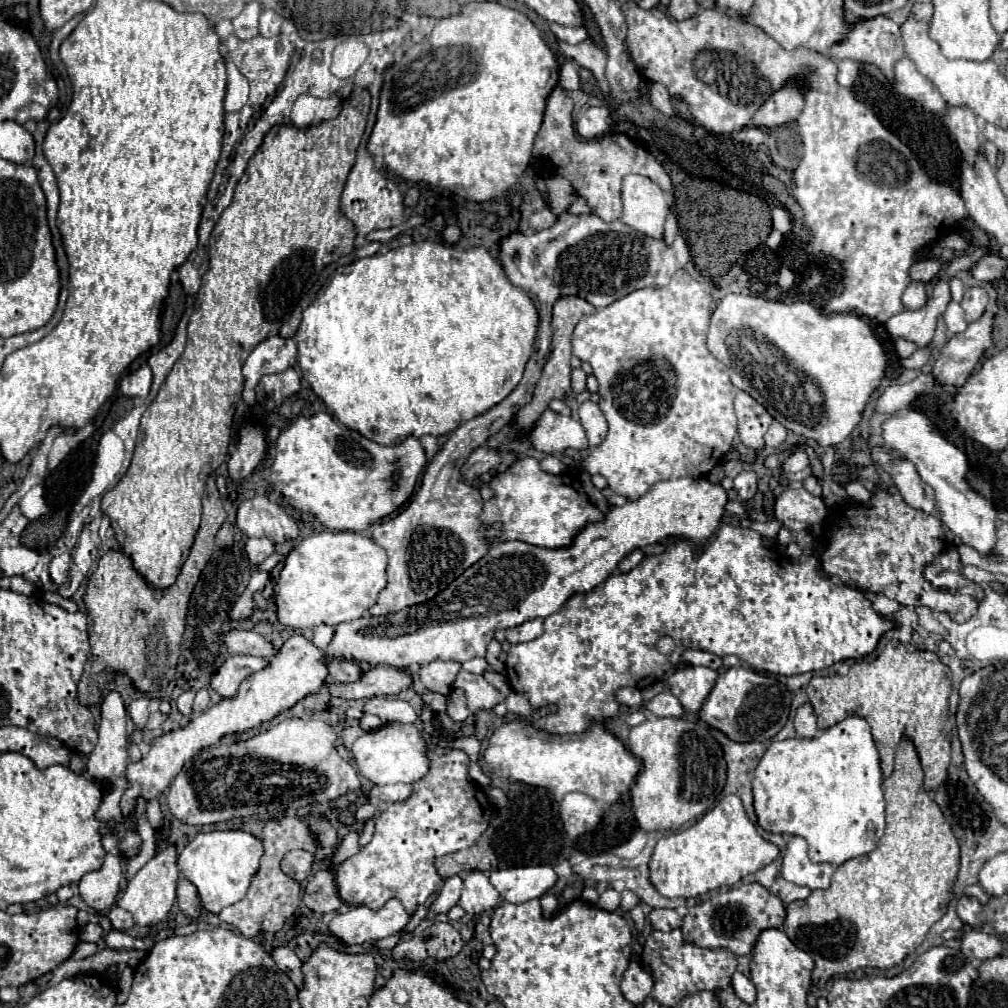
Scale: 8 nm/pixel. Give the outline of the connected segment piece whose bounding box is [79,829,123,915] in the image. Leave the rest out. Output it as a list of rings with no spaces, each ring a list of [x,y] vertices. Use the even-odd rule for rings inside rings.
[[[103,829],[103,847],[107,851],[107,857],[103,861],[103,867],[95,873],[83,875],[79,881],[79,893],[83,901],[99,915],[101,911],[107,911],[119,893],[119,881],[121,881],[121,853],[119,853],[119,841],[109,831]]]

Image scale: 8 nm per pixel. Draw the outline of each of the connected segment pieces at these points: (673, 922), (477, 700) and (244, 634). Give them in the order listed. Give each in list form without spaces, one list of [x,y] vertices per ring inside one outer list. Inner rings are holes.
[[[653,909],[649,913],[649,921],[657,931],[671,931],[681,925],[681,917],[675,909]]]
[[[459,671],[455,687],[461,687],[467,695],[467,707],[471,713],[477,713],[481,709],[493,709],[497,703],[505,701],[505,695],[497,691],[493,685],[489,685],[483,675],[473,675],[467,671]]]
[[[231,629],[227,633],[221,635],[225,647],[229,653],[237,655],[237,653],[245,653],[245,655],[259,655],[265,659],[271,659],[277,651],[275,647],[261,637],[255,631],[243,631],[243,629]]]

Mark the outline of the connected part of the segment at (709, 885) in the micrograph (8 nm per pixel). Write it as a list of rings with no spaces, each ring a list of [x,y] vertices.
[[[727,795],[691,827],[663,835],[657,841],[649,861],[651,883],[665,897],[697,897],[719,887],[737,885],[745,875],[763,869],[777,855],[779,847],[757,833],[741,799]]]

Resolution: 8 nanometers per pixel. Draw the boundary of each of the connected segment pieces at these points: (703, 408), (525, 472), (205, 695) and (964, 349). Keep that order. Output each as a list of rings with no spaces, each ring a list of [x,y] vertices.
[[[685,269],[677,271],[677,275],[671,279],[671,283],[665,287],[665,289],[639,289],[639,291],[633,291],[621,299],[617,299],[615,303],[599,309],[597,313],[593,315],[587,315],[583,317],[577,327],[575,327],[575,333],[573,333],[573,355],[577,355],[581,361],[587,361],[591,367],[593,367],[593,375],[597,377],[599,381],[599,407],[603,411],[603,415],[607,417],[607,423],[609,423],[609,433],[607,437],[603,439],[603,443],[595,449],[591,449],[589,457],[583,457],[581,459],[581,469],[589,475],[595,475],[595,473],[601,473],[605,479],[607,479],[607,485],[617,493],[617,495],[623,495],[627,497],[629,501],[633,499],[639,499],[643,493],[647,493],[647,489],[651,489],[651,485],[659,483],[659,481],[665,481],[665,479],[677,479],[677,477],[701,477],[701,475],[707,475],[719,461],[721,457],[731,451],[731,441],[733,437],[737,435],[737,417],[735,417],[735,397],[737,393],[741,391],[737,387],[733,387],[733,383],[729,381],[729,373],[727,373],[727,367],[723,363],[719,363],[719,359],[715,359],[715,355],[707,349],[707,343],[705,343],[705,333],[709,329],[709,317],[711,317],[711,303],[713,303],[713,297],[711,297],[711,287],[707,283],[701,283],[701,281],[695,281],[691,275],[687,275]]]
[[[533,457],[519,459],[505,473],[493,477],[489,485],[495,491],[495,497],[485,503],[481,521],[487,525],[495,521],[503,523],[503,535],[501,539],[493,541],[493,545],[517,539],[547,549],[557,549],[569,545],[571,537],[575,537],[575,533],[579,533],[579,529],[583,529],[587,523],[603,519],[603,513],[589,503],[581,489],[577,491],[575,487],[563,483],[561,475],[545,473],[539,467],[539,461]]]
[[[199,689],[195,695],[195,703],[193,703],[193,711],[201,713],[209,707],[209,691],[207,689]]]
[[[987,311],[979,321],[969,323],[967,331],[953,335],[933,363],[931,375],[939,385],[961,387],[979,363],[983,351],[991,345],[993,313]]]

